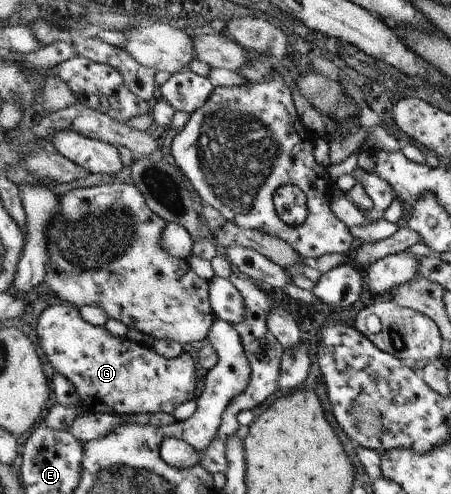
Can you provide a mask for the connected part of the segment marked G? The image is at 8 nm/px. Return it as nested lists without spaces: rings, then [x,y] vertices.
[[[55,305],[45,309],[38,319],[36,329],[40,345],[52,367],[63,373],[77,389],[77,394],[86,408],[95,414],[174,414],[179,406],[193,398],[197,387],[195,363],[183,352],[177,358],[164,359],[153,347],[147,347],[128,338],[114,337],[105,326],[95,327],[81,317],[79,307],[73,305]]]

